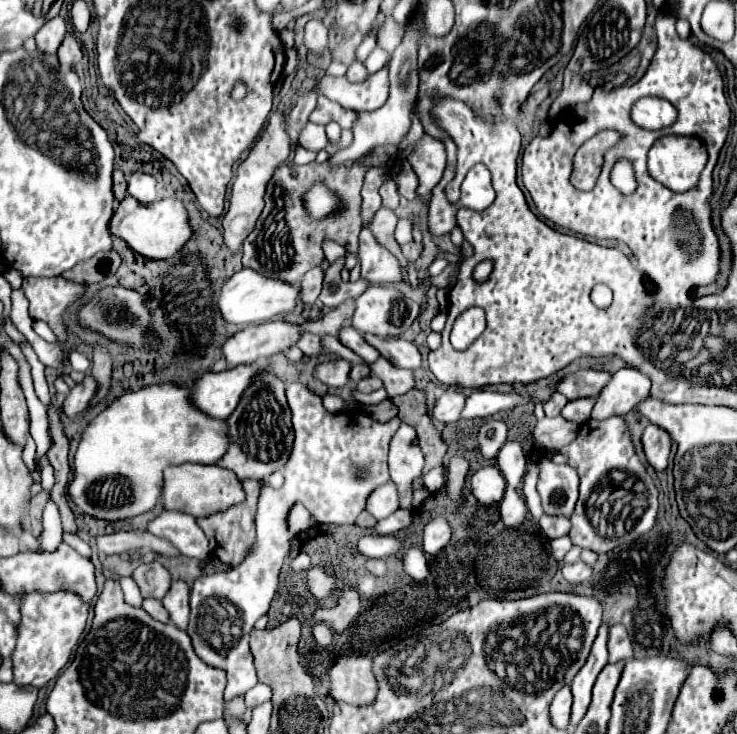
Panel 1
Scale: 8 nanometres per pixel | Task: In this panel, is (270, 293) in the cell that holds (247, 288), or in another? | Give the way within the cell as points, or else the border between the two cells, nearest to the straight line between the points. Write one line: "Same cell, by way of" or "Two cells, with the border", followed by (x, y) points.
Same cell, by way of (259, 289)

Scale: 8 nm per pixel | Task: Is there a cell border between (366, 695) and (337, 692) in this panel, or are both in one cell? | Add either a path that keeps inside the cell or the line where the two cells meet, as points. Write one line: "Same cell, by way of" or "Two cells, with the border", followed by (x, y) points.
Same cell, by way of (352, 691)

